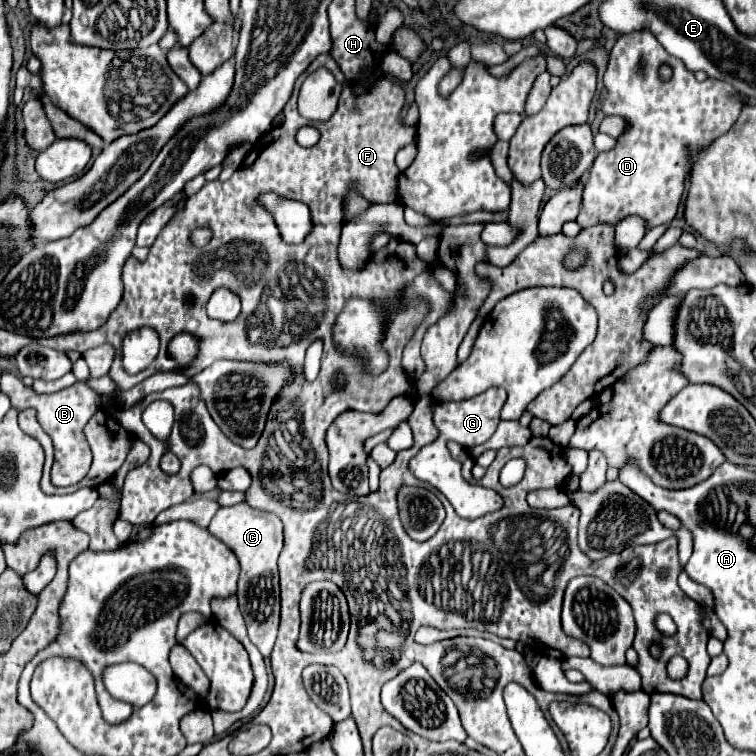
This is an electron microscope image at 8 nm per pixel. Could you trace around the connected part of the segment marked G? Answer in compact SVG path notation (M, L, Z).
M493 388L493 392L483 392L479 396L473 396L469 400L463 400L463 402L453 402L453 404L437 404L435 410L433 410L433 420L439 428L439 434L441 438L445 440L453 440L457 444L461 444L463 448L473 448L473 446L479 446L479 444L485 444L497 424L499 424L499 410L501 406L505 404L505 398L507 398L507 392L501 390L501 388Z

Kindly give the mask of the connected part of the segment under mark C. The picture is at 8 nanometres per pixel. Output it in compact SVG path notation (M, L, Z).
M237 504L219 508L213 516L209 530L213 536L223 540L239 558L241 562L241 576L239 576L239 610L245 618L249 638L259 648L259 652L269 658L277 626L279 626L279 570L277 558L283 550L283 524L275 514L255 510L249 504Z

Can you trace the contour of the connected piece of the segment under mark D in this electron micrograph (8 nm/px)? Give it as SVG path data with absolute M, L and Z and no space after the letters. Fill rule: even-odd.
M639 30L639 32L629 32L619 36L619 40L611 50L603 84L607 90L607 96L603 100L603 112L623 116L629 128L625 130L623 136L617 138L617 146L613 150L601 152L595 158L589 180L585 182L583 188L583 208L577 216L577 222L581 224L581 228L587 228L597 222L605 222L605 220L617 222L629 214L637 214L645 218L651 226L669 224L675 218L677 208L685 194L685 178L689 176L693 166L691 156L695 152L709 148L715 138L723 136L723 132L727 132L735 124L743 108L741 102L735 98L737 90L729 88L727 84L719 84L719 80L713 78L707 78L705 82L697 82L693 72L689 72L681 64L681 60L669 56L669 52L661 48L659 40L649 30ZM661 64L669 64L673 68L673 80L669 82L659 80L657 68Z

